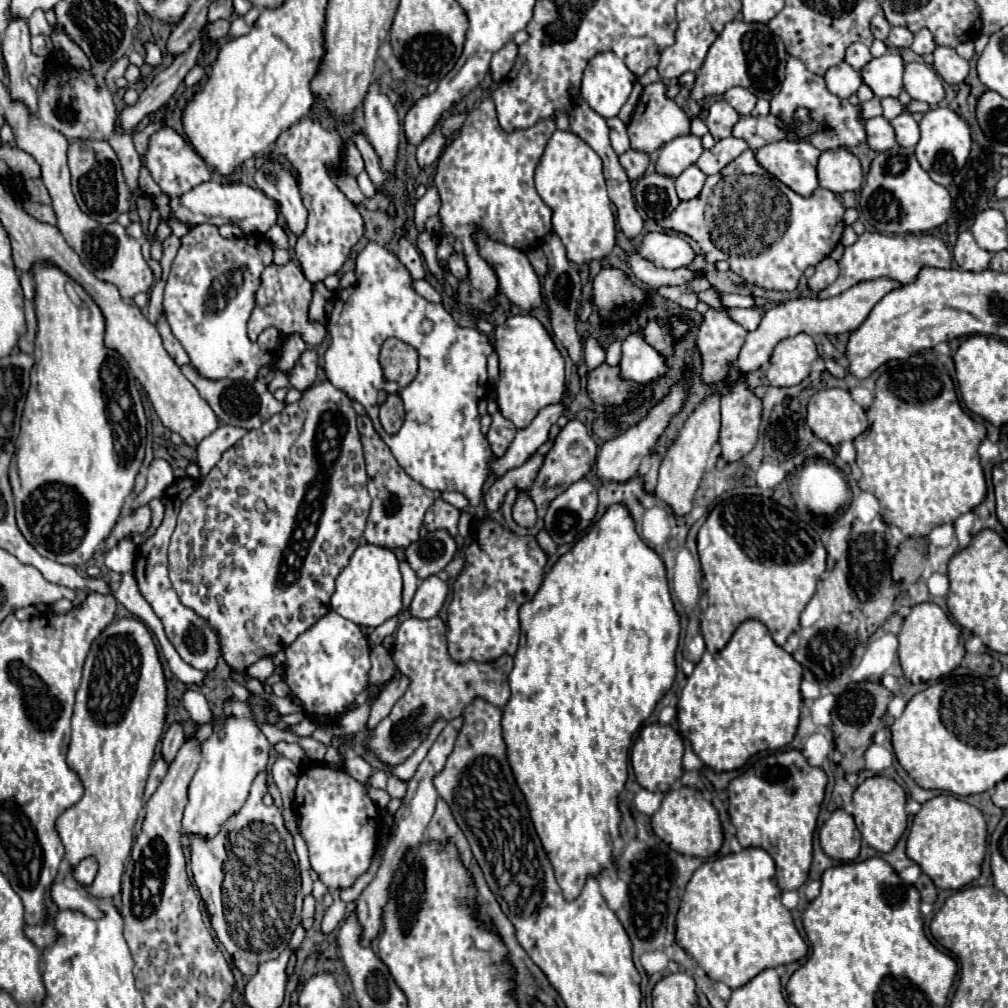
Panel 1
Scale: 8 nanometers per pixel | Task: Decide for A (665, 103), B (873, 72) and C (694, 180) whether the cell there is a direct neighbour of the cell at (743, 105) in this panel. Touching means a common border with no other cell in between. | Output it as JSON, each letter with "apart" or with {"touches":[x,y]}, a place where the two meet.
{"A":"apart","B":"apart","C":"apart"}

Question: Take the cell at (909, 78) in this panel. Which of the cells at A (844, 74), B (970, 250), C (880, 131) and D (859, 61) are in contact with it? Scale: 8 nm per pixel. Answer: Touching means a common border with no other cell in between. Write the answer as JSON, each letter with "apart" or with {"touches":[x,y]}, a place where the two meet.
{"A":"apart","B":"apart","C":"apart","D":"apart"}

